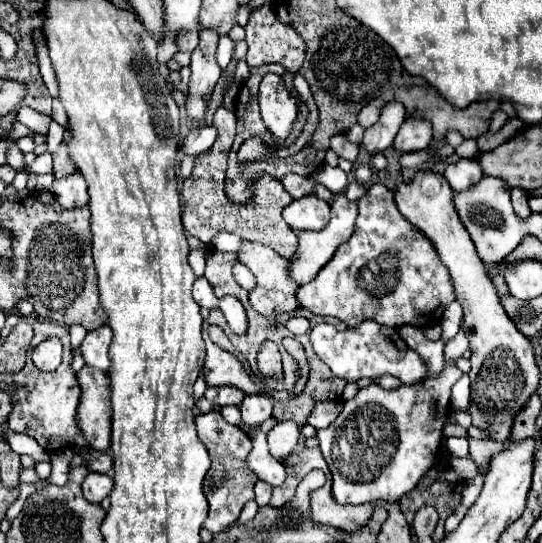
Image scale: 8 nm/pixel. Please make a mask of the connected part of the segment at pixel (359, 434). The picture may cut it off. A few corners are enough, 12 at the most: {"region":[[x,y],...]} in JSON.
{"region":[[462,324],[437,378],[369,384],[317,430],[339,504],[397,502],[449,422]]}

